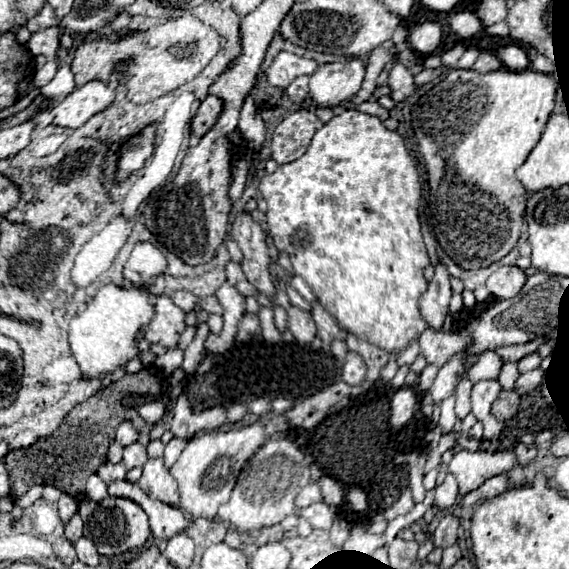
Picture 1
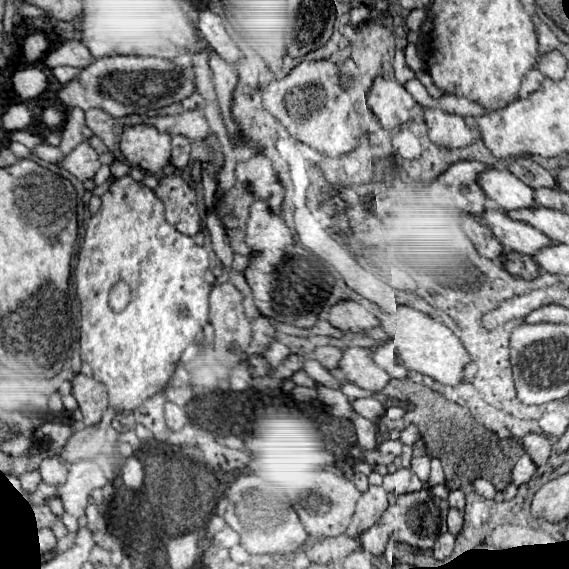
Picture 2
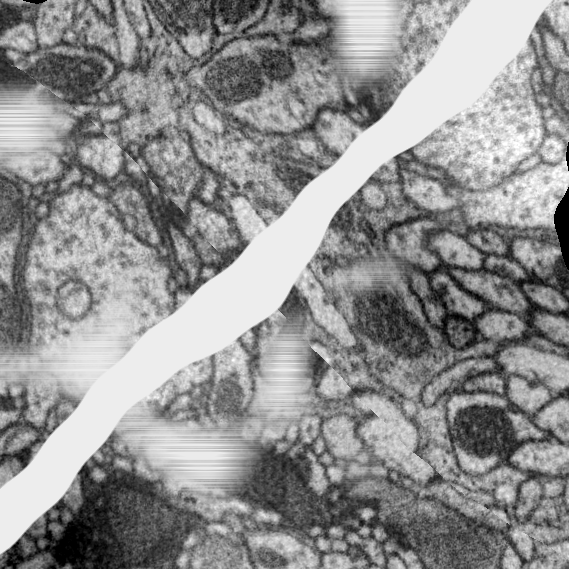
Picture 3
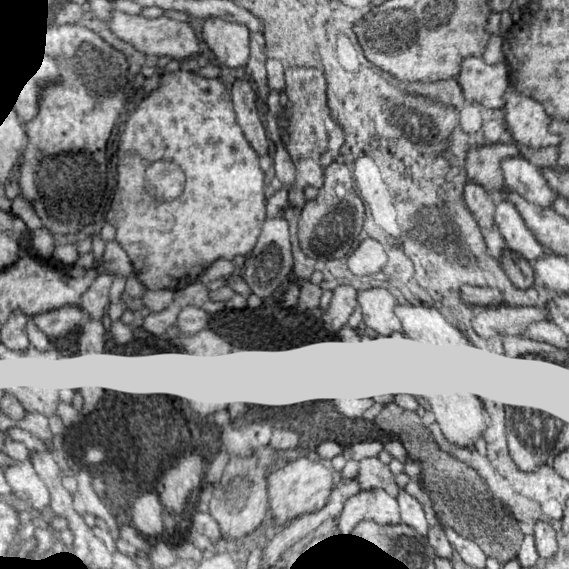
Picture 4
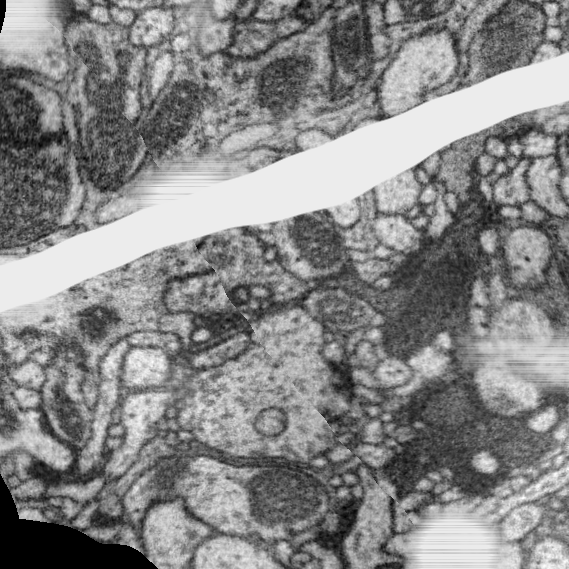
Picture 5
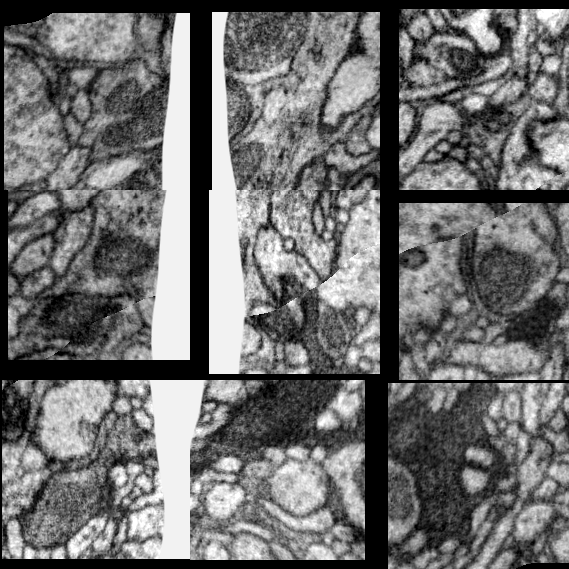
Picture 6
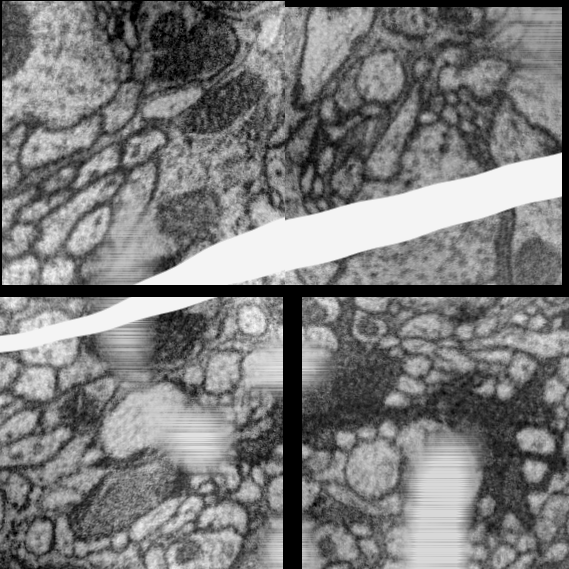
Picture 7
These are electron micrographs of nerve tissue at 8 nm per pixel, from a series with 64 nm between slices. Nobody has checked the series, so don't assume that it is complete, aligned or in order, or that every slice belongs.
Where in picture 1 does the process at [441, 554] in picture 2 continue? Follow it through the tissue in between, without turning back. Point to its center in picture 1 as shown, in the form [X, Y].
[85, 551]

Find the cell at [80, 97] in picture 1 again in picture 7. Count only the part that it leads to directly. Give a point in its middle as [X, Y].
[120, 111]

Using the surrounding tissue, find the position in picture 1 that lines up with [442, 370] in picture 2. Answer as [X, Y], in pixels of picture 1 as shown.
[94, 369]

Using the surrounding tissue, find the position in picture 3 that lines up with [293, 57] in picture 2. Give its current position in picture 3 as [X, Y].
[213, 37]

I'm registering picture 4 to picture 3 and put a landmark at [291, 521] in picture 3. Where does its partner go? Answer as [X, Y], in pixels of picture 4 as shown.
[312, 439]

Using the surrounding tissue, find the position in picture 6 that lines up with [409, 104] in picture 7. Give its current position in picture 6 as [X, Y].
[418, 148]

